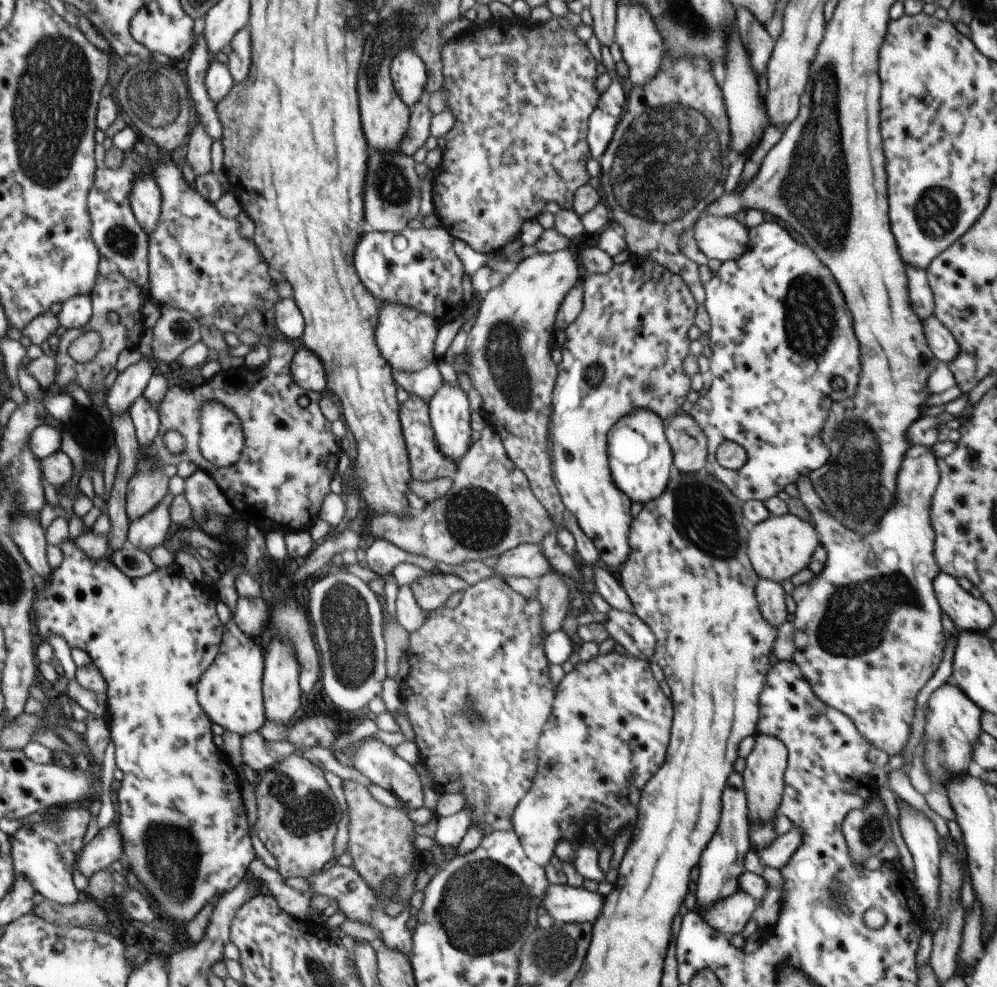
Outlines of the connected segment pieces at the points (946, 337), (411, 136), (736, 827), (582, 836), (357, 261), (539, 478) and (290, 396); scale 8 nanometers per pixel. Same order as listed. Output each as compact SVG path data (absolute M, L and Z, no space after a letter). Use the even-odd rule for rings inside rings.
M930 316L928 320L922 320L922 326L924 327L926 340L930 344L930 350L938 358L938 361L945 363L954 361L954 358L960 352L960 348L958 348L958 342L954 340L954 336L948 328L936 316Z
M424 95L422 100L411 107L410 126L408 126L406 138L400 142L403 155L412 157L420 146L424 146L428 136L431 135L430 122L434 114L428 108L427 98L427 95Z
M740 773L728 776L727 785L722 793L722 814L710 844L704 848L700 858L699 878L694 886L698 906L708 908L719 900L724 900L739 890L739 876L745 871L744 857L753 850L750 846L750 818L746 792L744 792L744 778Z
M613 650L608 654L598 654L598 656L590 658L588 662L580 661L564 675L558 687L555 688L552 712L546 724L544 724L542 734L538 740L536 778L534 778L532 788L528 790L528 794L525 794L524 798L518 801L518 806L516 806L515 812L512 813L513 831L518 835L524 852L528 855L528 858L532 859L532 862L535 862L538 866L545 867L551 862L556 844L560 840L568 840L570 844L577 846L584 844L584 842L590 842L590 844L594 844L598 848L598 852L604 846L612 848L615 837L622 829L636 826L638 804L640 804L642 789L648 784L648 780L662 768L662 764L666 760L667 748L668 744L670 744L673 714L674 708L671 697L667 697L662 692L659 682L656 681L650 670L650 662L647 660L634 656L625 656Z
M406 228L402 232L366 232L354 250L354 268L362 284L380 304L402 304L446 324L458 318L467 306L462 283L468 276L454 252L454 238L444 228Z
M569 249L526 257L504 278L502 286L482 296L464 353L468 364L464 372L481 394L482 416L498 433L514 466L526 474L532 492L556 526L556 530L542 539L542 550L554 571L566 576L576 576L576 566L572 556L560 548L557 538L558 531L564 527L563 512L566 508L552 478L552 458L548 452L548 426L557 377L557 364L552 361L548 344L556 330L560 304L576 286L579 277L578 260Z
M281 336L274 337L265 342L269 350L270 360L264 368L246 370L220 371L210 380L205 380L203 385L197 386L190 392L184 392L177 385L171 386L159 406L160 430L150 448L148 454L156 458L156 464L164 468L170 465L178 466L180 462L192 462L198 469L207 472L225 494L235 512L240 513L240 518L246 524L254 524L265 535L270 531L287 532L309 529L319 516L324 498L330 493L330 482L337 472L340 454L342 453L340 439L332 433L332 424L328 421L318 405L323 394L310 392L300 388L291 374L291 362L297 353L290 340ZM306 396L308 406L301 407L298 403L300 397ZM206 402L220 402L228 410L232 410L234 416L238 416L244 434L244 450L240 454L240 460L227 467L216 467L208 462L200 452L200 408ZM168 430L176 430L184 436L184 452L171 454L163 445L162 438Z

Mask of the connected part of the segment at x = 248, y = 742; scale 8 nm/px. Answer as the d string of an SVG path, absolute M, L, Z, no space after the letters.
M259 732L241 736L241 754L243 764L250 766L257 773L270 770L275 764L284 762L297 750L286 740L270 742Z

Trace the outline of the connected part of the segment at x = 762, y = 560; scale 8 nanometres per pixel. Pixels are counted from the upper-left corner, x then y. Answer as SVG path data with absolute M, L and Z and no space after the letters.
M787 512L780 516L771 514L764 522L750 526L747 553L759 578L782 585L785 580L808 568L819 544L817 530L810 523Z

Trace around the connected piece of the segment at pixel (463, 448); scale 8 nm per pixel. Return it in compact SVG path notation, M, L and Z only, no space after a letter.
M444 382L428 406L436 446L458 464L472 446L471 411L466 392L461 386Z

